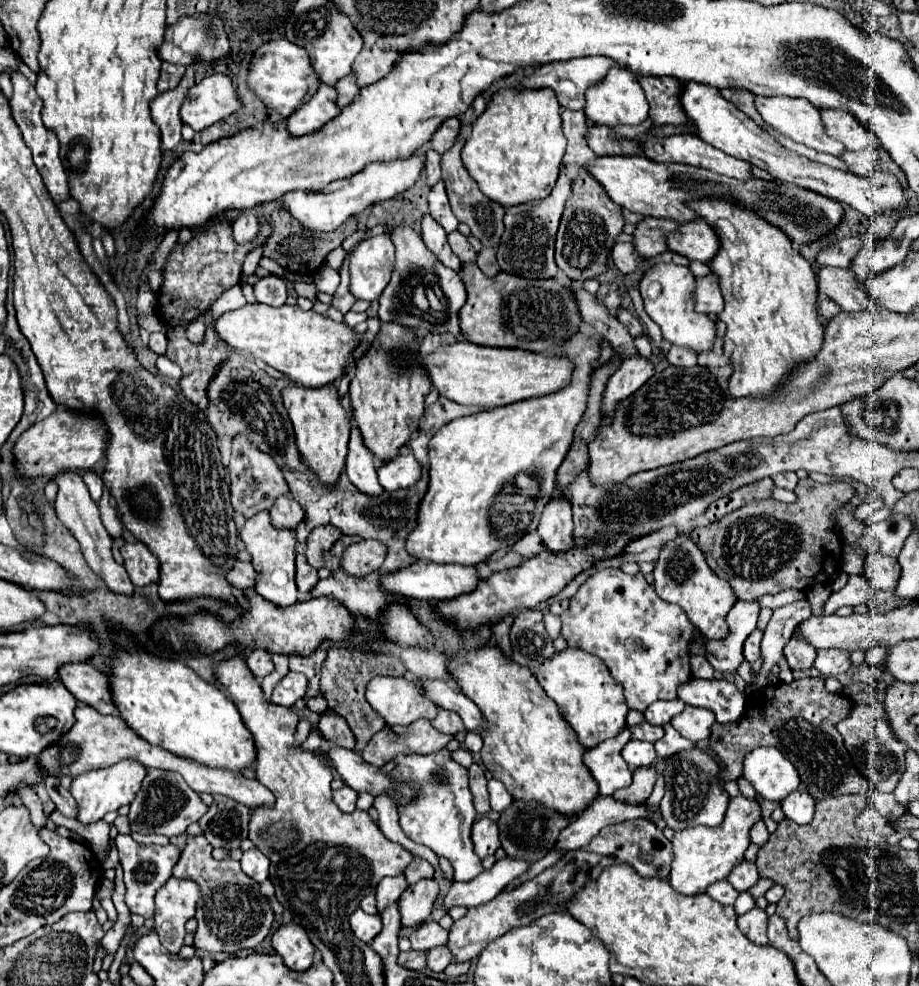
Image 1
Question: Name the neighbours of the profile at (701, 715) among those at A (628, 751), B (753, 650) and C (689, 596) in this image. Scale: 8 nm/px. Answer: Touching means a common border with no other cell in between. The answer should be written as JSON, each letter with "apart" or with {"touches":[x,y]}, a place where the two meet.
{"A":"apart","B":"apart","C":"apart"}

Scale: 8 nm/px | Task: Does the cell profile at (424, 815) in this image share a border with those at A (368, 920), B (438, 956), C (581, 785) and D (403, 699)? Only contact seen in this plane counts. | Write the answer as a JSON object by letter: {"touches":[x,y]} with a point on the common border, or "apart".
{"A":"apart","B":"apart","C":"apart","D":"apart"}

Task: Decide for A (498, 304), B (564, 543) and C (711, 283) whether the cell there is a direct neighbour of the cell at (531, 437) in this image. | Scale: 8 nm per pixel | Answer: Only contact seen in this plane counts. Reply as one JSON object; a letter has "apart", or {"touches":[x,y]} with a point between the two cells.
{"A":{"touches":[566,341]},"B":{"touches":[544,507]},"C":"apart"}

